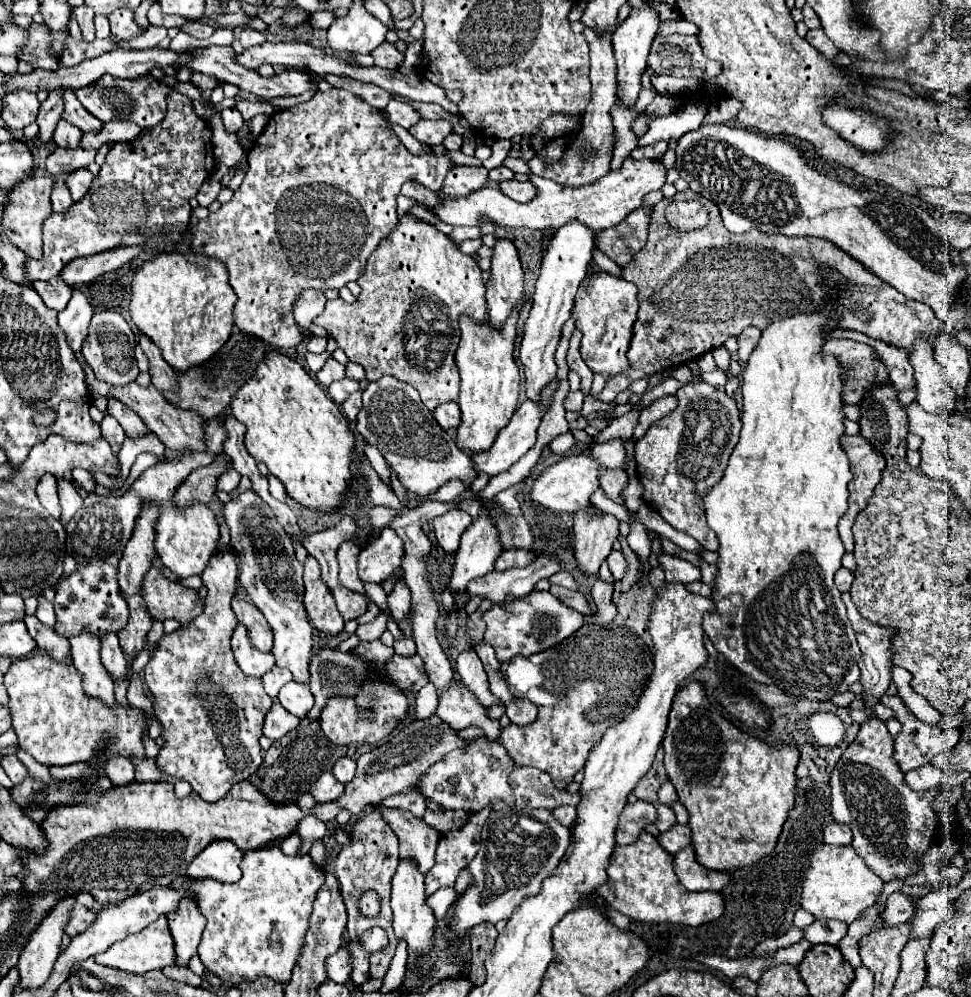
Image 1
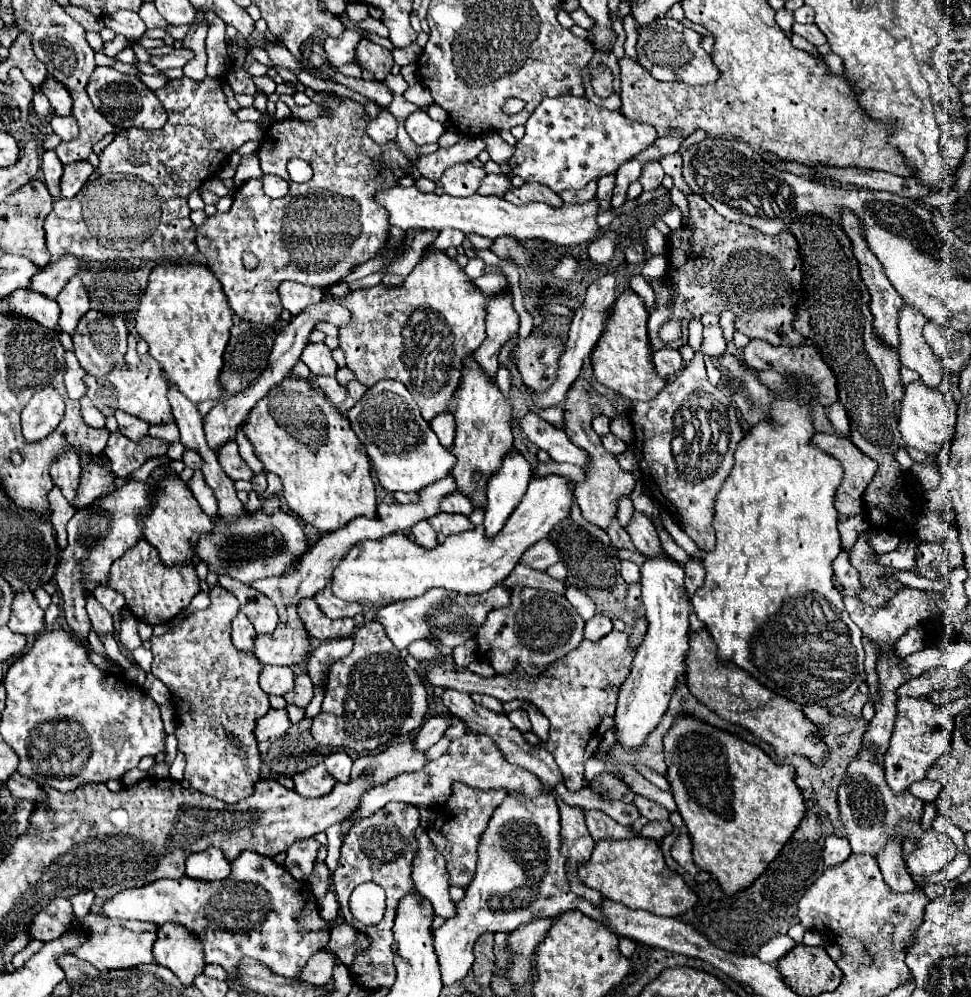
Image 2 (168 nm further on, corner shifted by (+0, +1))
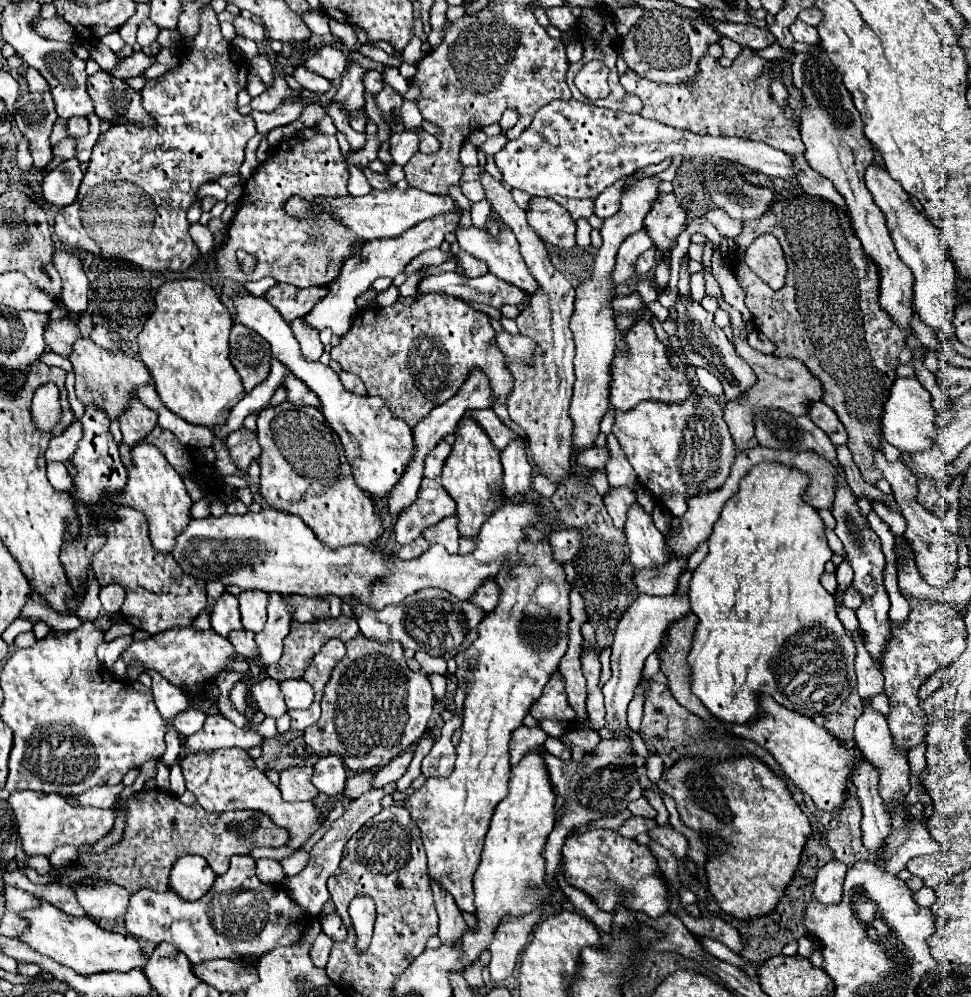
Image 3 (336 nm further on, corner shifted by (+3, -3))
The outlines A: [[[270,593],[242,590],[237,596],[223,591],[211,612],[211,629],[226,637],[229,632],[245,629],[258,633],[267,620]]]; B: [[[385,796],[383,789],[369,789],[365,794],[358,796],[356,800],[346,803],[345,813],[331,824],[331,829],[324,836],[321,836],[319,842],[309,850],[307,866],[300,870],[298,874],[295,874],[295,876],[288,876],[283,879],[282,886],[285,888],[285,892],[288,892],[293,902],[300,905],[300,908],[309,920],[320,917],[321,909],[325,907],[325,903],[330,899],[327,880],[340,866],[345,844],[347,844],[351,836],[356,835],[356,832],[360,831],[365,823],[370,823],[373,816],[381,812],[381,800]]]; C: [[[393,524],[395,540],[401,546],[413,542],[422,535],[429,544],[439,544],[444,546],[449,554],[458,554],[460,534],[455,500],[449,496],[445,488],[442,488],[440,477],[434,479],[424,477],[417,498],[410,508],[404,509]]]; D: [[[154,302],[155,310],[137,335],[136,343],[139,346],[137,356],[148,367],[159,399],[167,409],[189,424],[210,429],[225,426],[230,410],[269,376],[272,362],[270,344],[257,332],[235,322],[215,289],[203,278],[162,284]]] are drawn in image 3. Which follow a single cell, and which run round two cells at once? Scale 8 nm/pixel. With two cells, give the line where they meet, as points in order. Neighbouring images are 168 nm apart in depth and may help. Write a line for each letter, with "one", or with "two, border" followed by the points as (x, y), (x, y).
A: two, border (238, 597), (238, 612), (243, 628)
B: one
C: two, border (455, 515), (443, 517), (432, 523), (422, 534)
D: two, border (235, 322), (229, 332), (228, 357), (234, 370), (240, 376), (241, 383), (246, 392)

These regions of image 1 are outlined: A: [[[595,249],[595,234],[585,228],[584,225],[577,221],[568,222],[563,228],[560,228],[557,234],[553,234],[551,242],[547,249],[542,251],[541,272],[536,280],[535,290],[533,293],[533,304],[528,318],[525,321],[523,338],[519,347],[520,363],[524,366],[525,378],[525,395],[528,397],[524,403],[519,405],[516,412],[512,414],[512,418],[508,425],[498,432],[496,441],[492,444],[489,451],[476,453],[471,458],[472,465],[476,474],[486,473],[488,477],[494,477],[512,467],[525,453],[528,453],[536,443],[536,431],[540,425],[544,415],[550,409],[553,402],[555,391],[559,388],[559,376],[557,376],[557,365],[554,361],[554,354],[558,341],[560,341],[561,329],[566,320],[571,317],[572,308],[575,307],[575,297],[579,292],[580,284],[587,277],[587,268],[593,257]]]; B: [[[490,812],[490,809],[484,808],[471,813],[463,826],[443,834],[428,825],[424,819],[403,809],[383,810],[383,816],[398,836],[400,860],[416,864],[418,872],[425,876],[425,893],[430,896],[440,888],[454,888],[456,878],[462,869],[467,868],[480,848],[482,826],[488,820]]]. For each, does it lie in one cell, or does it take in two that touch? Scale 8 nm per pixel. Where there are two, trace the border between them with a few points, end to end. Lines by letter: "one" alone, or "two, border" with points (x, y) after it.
A: two, border (557, 376), (540, 391), (539, 397), (534, 399), (528, 398)
B: two, border (441, 834), (435, 849), (434, 863), (424, 875)

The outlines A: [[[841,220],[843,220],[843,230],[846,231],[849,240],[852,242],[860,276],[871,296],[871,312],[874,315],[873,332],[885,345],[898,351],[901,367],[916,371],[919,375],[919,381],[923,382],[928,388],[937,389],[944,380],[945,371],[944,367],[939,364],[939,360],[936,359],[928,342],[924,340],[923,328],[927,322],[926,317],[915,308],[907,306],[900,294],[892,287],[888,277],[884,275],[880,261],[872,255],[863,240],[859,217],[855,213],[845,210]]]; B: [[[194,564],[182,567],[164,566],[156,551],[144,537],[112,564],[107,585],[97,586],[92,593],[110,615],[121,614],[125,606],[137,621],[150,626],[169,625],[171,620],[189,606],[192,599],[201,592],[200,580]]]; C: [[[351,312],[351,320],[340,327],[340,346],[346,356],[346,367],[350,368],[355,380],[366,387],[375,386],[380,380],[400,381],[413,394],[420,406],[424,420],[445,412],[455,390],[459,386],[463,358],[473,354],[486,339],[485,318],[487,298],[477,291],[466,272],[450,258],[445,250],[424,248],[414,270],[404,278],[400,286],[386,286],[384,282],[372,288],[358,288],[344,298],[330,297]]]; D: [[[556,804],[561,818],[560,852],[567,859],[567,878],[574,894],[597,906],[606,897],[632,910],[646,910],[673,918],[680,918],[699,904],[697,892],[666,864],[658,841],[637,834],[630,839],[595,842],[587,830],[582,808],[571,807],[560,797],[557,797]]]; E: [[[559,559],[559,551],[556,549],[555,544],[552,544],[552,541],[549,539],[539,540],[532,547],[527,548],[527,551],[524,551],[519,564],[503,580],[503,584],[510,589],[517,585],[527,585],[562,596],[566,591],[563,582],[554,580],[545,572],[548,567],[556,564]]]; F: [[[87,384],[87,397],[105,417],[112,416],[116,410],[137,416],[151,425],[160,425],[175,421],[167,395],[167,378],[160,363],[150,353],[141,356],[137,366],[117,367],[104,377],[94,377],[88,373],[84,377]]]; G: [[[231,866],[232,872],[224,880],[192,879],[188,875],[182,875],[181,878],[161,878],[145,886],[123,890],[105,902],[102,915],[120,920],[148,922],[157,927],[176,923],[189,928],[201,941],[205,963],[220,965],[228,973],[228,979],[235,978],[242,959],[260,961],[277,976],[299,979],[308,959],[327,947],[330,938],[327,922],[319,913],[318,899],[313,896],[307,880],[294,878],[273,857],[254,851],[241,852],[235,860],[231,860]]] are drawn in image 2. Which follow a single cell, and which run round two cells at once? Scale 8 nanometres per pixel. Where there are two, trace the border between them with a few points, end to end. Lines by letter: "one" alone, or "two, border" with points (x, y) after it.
A: two, border (905, 303), (899, 310), (896, 320), (899, 330), (898, 350)
B: two, border (106, 585), (109, 585), (121, 595), (125, 605)
C: one
D: two, border (596, 842), (590, 857), (578, 868), (577, 876), (583, 883), (596, 889), (603, 896)
E: two, border (519, 563), (532, 567), (544, 571)
F: one
G: one

